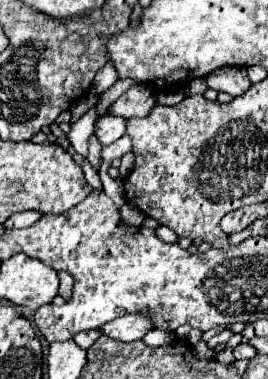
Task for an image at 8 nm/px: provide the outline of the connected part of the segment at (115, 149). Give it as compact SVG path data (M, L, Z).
M124 135L124 137L120 137L120 141L108 145L108 149L102 149L102 159L104 159L104 163L110 163L112 159L120 159L130 149L132 149L132 141L128 135Z

